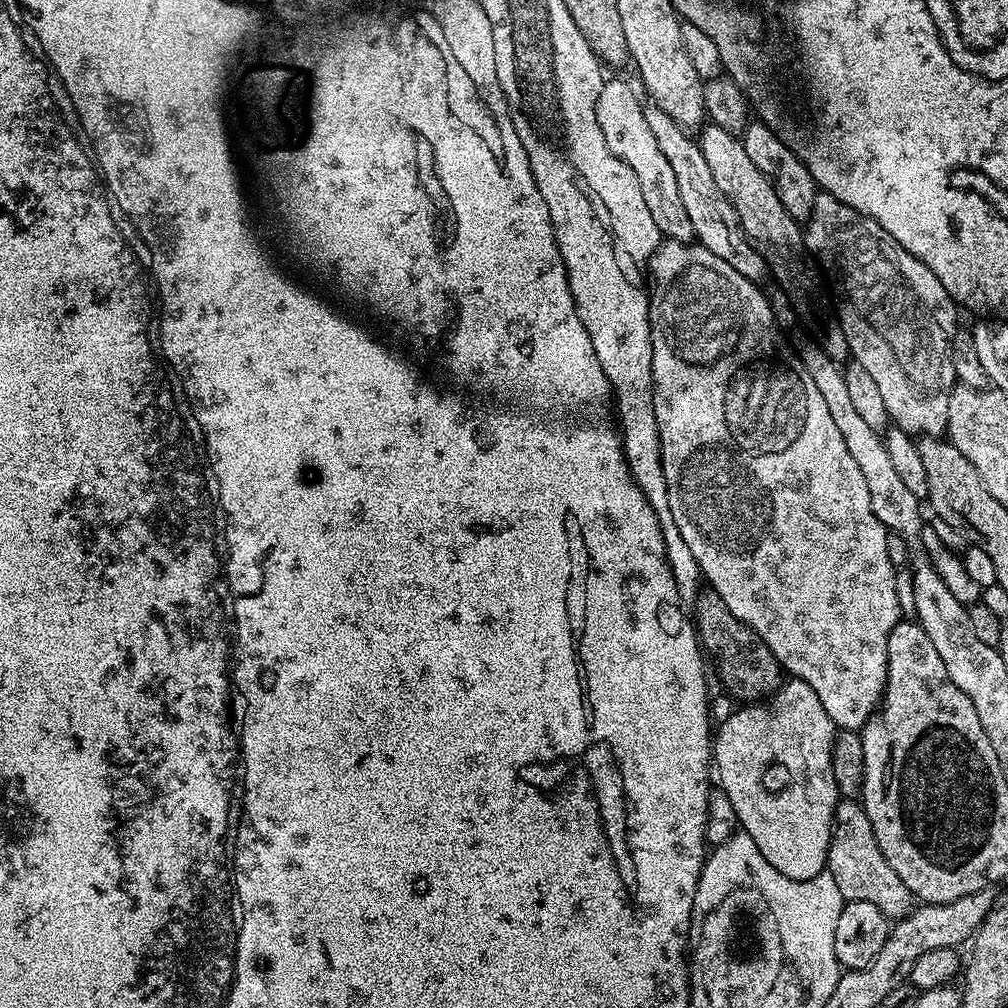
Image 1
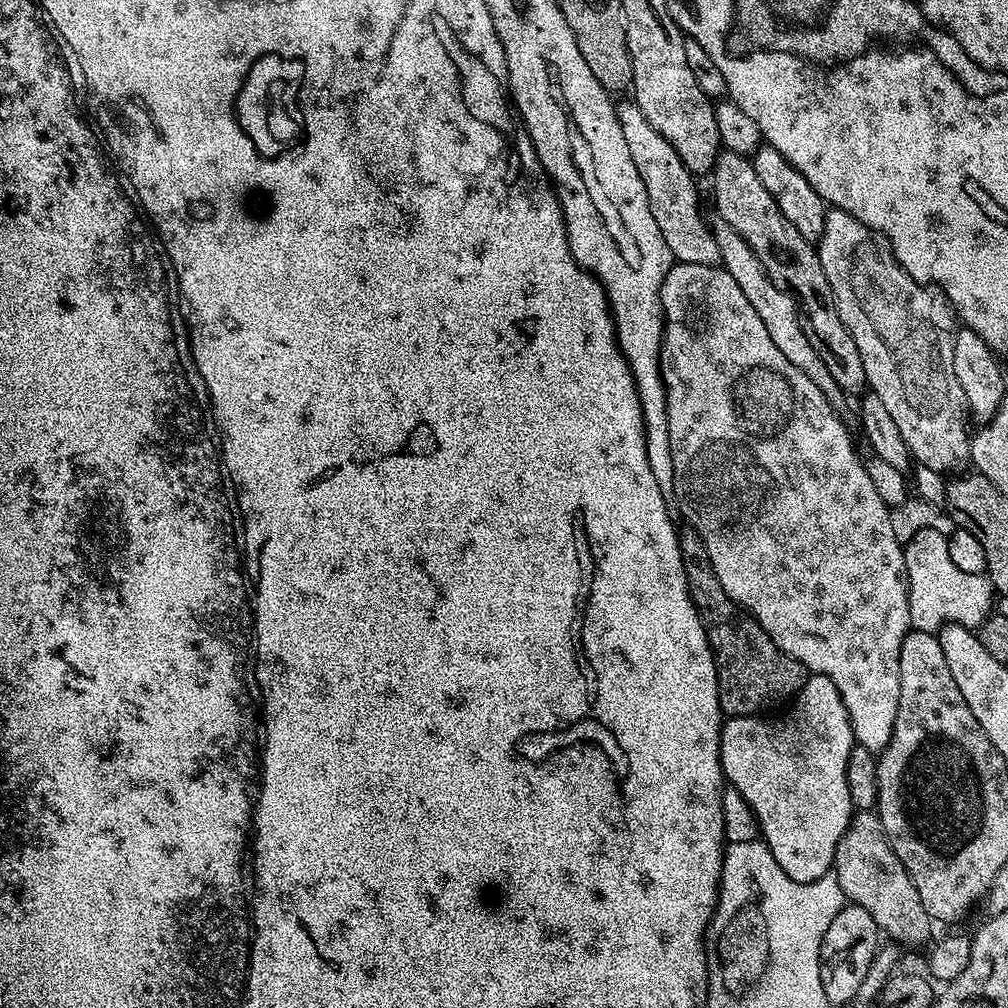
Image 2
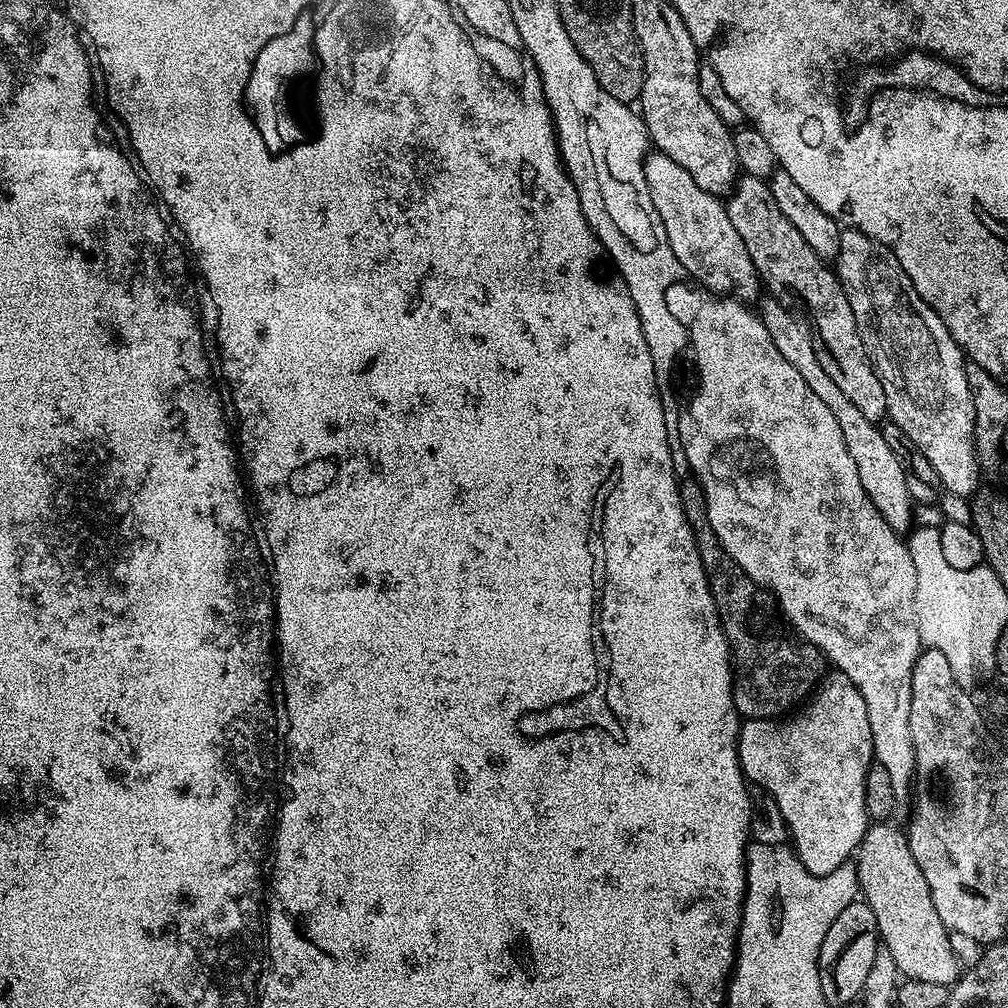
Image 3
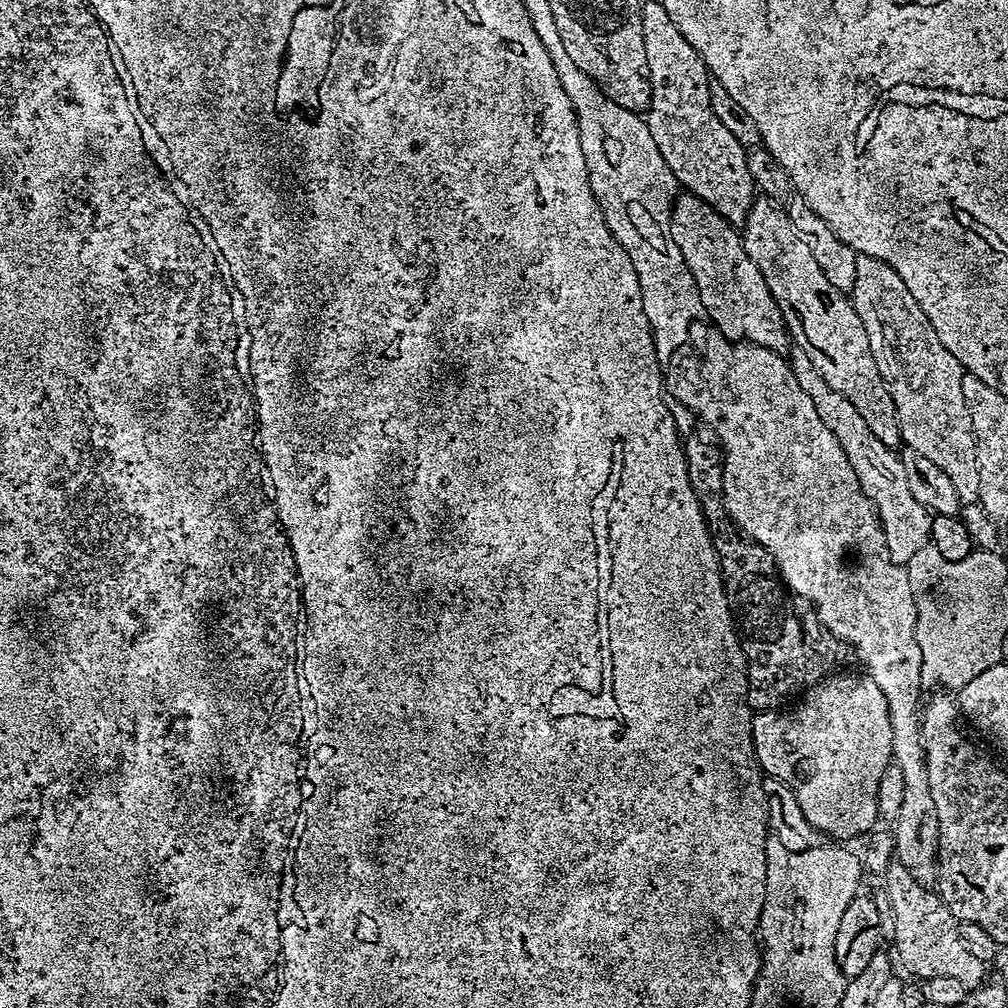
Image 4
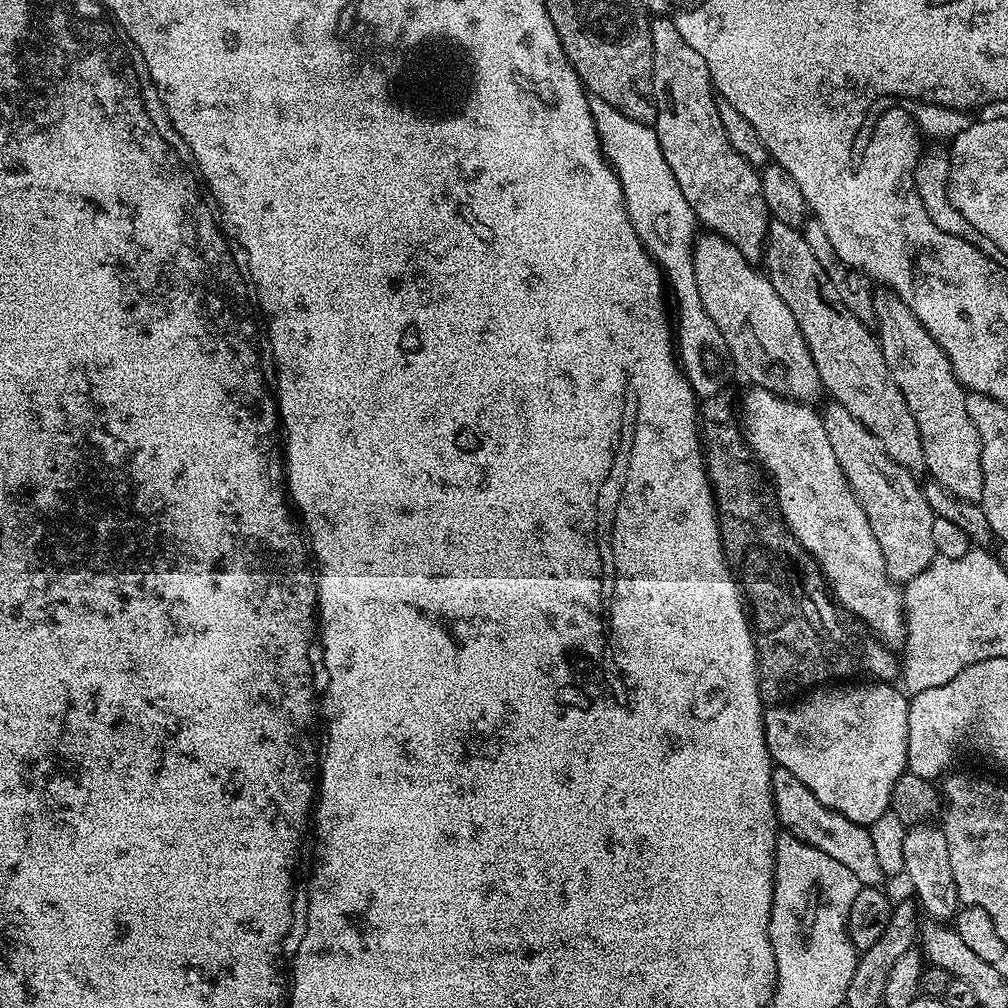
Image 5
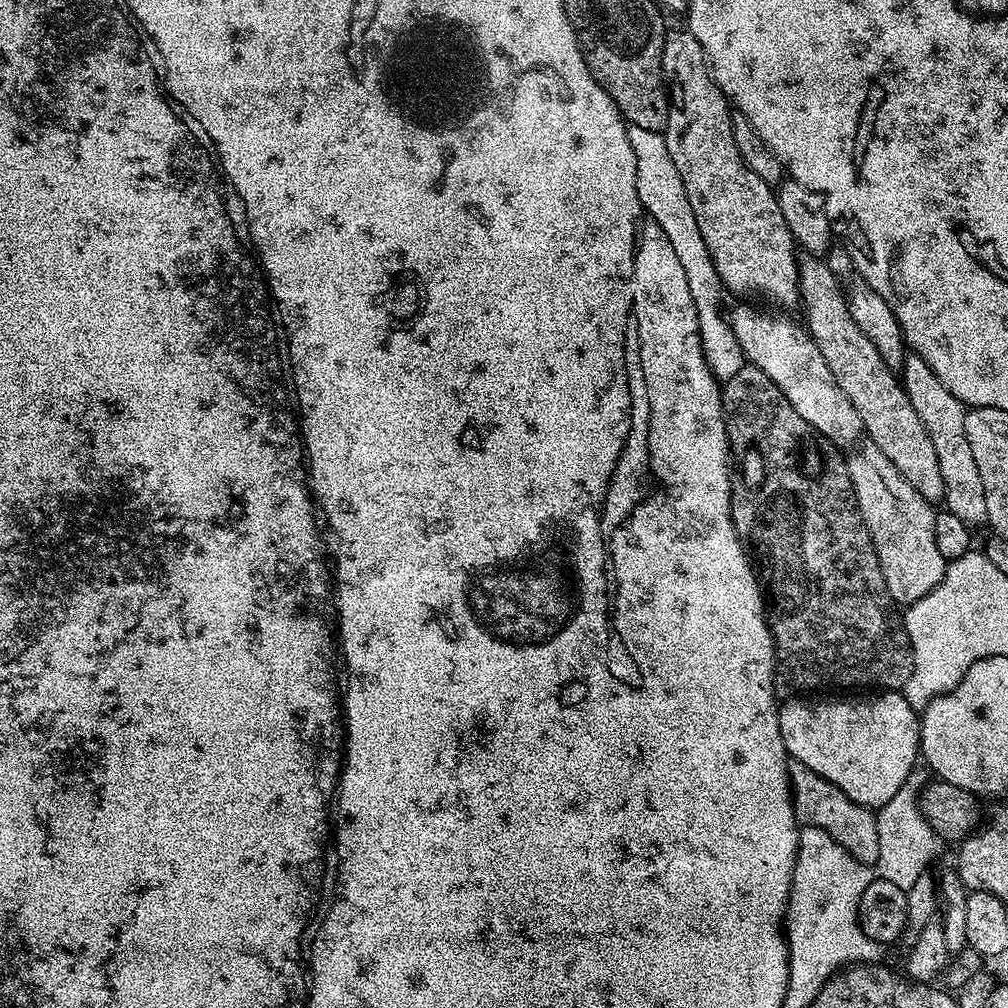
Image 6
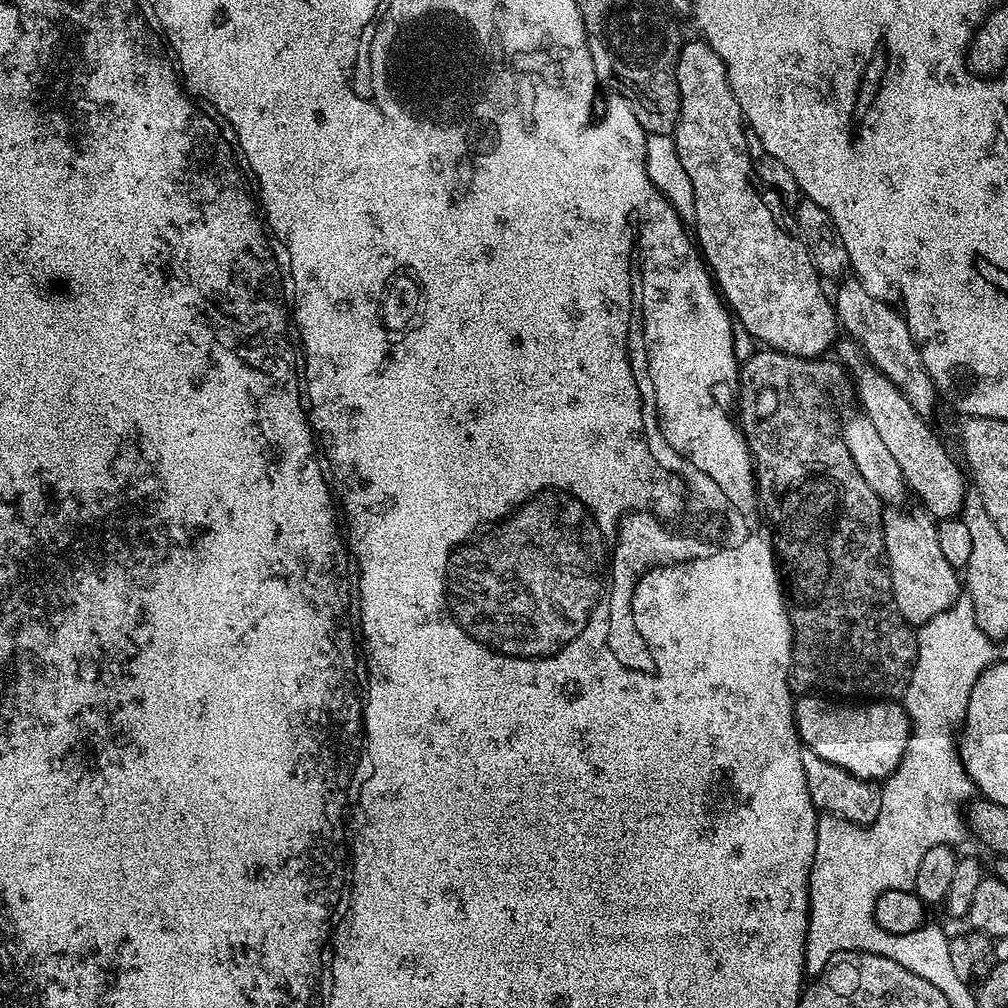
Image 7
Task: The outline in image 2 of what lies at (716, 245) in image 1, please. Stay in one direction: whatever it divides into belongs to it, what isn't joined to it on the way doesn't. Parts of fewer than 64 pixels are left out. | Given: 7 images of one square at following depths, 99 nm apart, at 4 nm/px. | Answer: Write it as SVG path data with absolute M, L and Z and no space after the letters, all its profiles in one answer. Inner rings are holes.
M720 226L719 229L717 227L714 235L720 251L720 264L730 274L730 278L734 278L734 282L738 282L738 287L741 288L742 294L746 294L750 306L754 306L754 310L758 310L758 318L762 318L762 323L770 333L774 346L778 346L778 350L782 350L786 359L794 362L794 366L798 366L798 370L802 370L802 374L806 374L810 378L810 382L814 382L814 386L818 386L818 390L822 390L822 394L832 403L833 408L843 409L846 394L840 389L838 382L834 382L834 378L830 378L830 370L826 370L826 362L822 362L822 358L818 358L818 350L814 350L814 346L810 346L810 338L806 338L806 330L802 330L800 311L792 295L789 292L778 290L778 286L774 286L774 282L770 282L770 274L766 274L762 262L758 262L758 254L754 254L754 250L750 250L750 246L733 228Z

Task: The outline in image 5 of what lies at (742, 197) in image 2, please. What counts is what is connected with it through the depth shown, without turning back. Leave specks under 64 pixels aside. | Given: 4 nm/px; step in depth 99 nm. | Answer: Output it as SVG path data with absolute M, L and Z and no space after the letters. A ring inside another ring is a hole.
M772 220L768 225L768 239L762 248L762 264L766 269L768 281L778 290L778 298L790 306L794 318L804 335L806 346L814 358L814 366L818 366L818 376L823 391L832 395L833 401L839 402L882 446L882 450L895 464L905 468L907 472L920 474L925 471L922 454L922 438L918 434L918 426L914 422L914 414L910 414L910 406L906 406L906 398L902 398L902 390L890 378L890 370L886 366L886 358L880 349L879 339L868 333L869 325L859 320L838 298L838 290L834 290L834 282L822 270L822 262L814 258L810 246L806 246L806 238L800 228L792 228L781 220Z

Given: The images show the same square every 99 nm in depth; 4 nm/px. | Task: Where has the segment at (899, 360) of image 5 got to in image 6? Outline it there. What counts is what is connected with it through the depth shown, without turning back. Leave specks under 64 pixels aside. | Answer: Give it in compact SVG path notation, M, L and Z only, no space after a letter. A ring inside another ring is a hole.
M905 355L902 383L910 398L910 406L914 406L918 418L922 418L922 426L926 426L926 434L930 434L934 442L934 454L938 454L938 466L942 469L943 503L947 511L958 514L958 518L970 526L987 525L986 490L982 490L982 474L978 474L978 462L974 462L970 438L966 438L966 406L954 398L942 382L938 382L938 374L934 374L918 355Z

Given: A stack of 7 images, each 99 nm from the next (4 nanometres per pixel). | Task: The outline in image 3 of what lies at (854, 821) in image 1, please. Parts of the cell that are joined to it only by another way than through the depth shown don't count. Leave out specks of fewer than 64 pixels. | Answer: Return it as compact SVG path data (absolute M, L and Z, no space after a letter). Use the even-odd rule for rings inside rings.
M892 822L873 823L854 853L854 867L859 891L874 910L879 939L894 954L901 977L955 984L962 975L962 966L954 958L954 950L950 950L949 930L938 918L934 902L930 902L926 878L910 854L907 835Z

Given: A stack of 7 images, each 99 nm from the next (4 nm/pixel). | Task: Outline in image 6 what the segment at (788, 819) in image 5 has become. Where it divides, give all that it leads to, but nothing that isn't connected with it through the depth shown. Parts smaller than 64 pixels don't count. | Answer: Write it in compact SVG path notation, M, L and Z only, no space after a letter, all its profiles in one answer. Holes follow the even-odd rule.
M797 760L788 765L788 782L792 785L792 805L801 825L829 832L859 864L872 866L880 860L882 841L878 838L877 813L873 809L846 798L838 786L826 782L826 778L814 774L810 766L802 766Z

